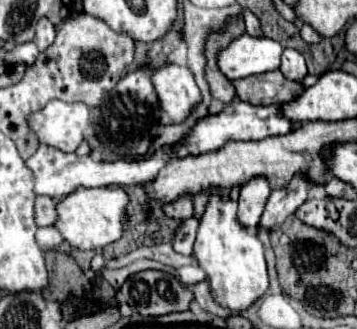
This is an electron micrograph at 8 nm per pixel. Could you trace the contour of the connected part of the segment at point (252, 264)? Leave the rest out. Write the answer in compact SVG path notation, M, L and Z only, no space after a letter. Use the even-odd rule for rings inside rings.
M218 194L208 196L194 242L194 256L208 274L214 300L232 312L242 312L268 290L268 274L262 242L258 240L256 230L240 224L236 210L236 200L222 198Z

